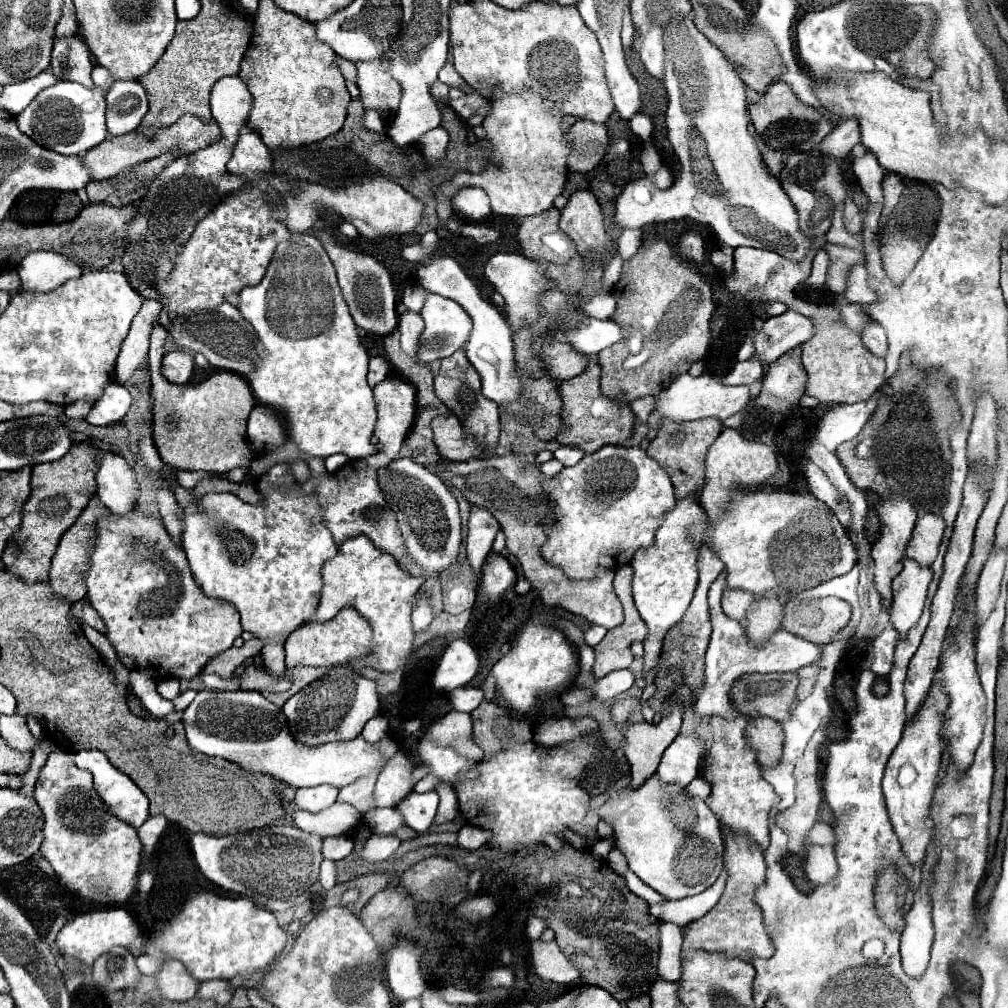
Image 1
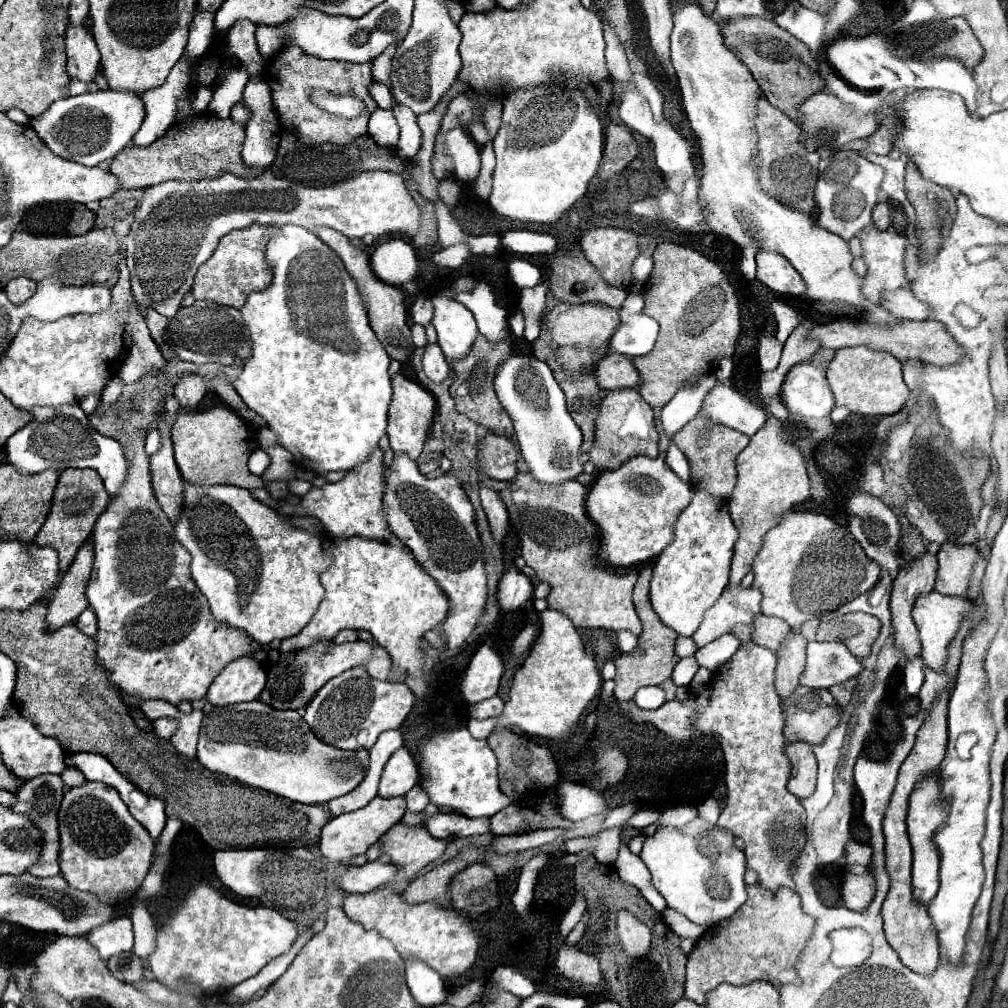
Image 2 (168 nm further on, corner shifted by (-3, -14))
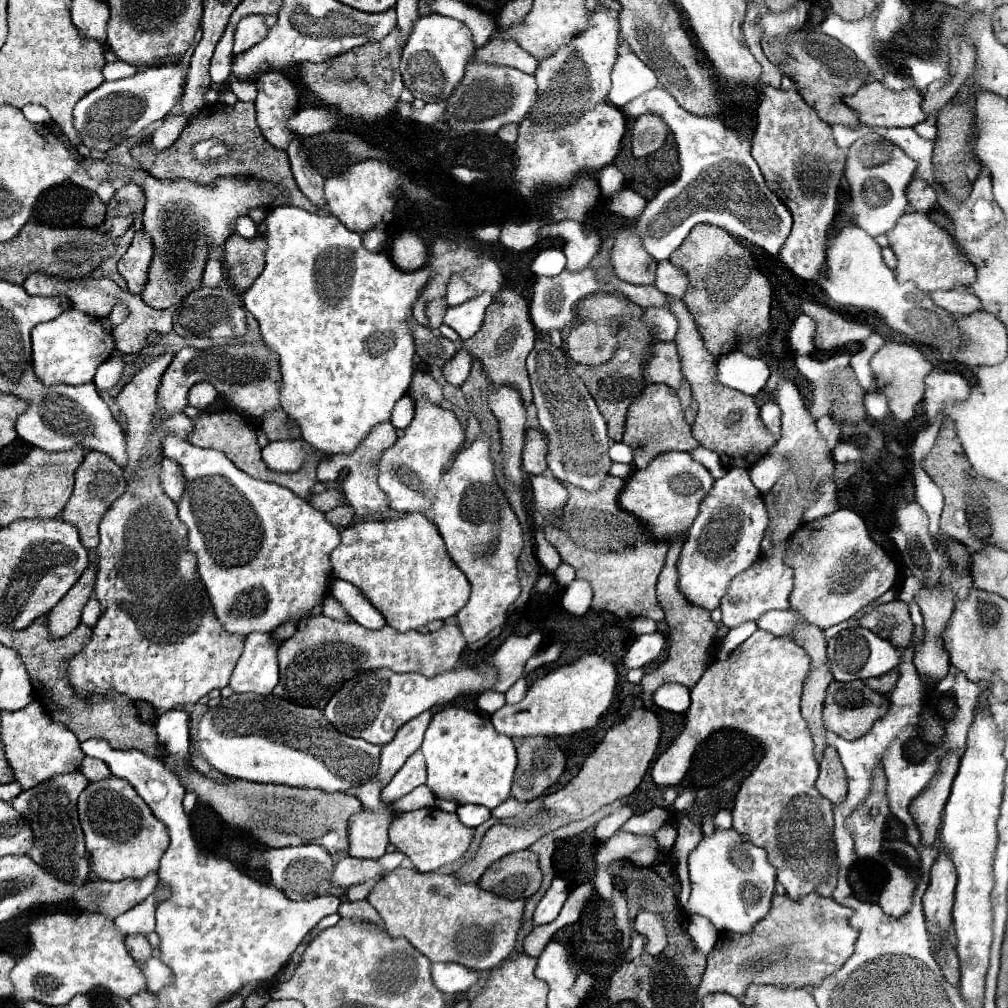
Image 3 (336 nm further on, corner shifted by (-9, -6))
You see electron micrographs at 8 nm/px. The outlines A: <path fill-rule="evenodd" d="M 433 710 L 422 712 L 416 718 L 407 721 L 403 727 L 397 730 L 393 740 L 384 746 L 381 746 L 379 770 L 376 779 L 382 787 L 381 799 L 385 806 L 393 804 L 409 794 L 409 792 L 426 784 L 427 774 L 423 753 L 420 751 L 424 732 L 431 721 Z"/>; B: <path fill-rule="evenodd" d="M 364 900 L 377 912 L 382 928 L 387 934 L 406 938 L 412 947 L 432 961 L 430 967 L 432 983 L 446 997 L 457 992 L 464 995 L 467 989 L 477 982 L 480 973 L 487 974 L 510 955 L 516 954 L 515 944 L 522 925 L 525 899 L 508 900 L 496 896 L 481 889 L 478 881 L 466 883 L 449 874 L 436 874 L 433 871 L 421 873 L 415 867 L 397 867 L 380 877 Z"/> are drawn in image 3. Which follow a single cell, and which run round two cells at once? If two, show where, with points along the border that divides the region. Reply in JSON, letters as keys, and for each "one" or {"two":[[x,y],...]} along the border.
{"A":{"two":[[419,749],[417,748],[406,758],[382,787]]},"B":{"two":[[432,962],[455,961],[480,972]]}}

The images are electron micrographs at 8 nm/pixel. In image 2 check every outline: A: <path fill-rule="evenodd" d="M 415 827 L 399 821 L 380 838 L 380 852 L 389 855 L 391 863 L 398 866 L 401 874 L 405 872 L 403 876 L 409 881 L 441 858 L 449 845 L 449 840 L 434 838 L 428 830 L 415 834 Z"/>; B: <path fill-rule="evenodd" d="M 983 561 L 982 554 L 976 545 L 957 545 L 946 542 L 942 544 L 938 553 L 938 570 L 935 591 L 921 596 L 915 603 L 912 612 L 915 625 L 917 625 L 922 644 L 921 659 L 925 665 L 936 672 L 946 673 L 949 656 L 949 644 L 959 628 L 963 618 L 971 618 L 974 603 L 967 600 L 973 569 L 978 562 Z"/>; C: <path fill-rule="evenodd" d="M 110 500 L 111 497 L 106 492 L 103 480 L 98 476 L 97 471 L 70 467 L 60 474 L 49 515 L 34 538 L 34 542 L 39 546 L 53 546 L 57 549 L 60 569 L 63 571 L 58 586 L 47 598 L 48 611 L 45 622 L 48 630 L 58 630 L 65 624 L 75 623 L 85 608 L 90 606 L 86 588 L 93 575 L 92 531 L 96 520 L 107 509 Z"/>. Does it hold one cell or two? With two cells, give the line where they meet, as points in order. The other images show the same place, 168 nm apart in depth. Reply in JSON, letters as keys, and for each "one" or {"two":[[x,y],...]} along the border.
{"A":"one","B":{"two":[[935,591],[950,595],[965,598]]},"C":{"two":[[90,538],[76,552],[72,562],[64,572]]}}

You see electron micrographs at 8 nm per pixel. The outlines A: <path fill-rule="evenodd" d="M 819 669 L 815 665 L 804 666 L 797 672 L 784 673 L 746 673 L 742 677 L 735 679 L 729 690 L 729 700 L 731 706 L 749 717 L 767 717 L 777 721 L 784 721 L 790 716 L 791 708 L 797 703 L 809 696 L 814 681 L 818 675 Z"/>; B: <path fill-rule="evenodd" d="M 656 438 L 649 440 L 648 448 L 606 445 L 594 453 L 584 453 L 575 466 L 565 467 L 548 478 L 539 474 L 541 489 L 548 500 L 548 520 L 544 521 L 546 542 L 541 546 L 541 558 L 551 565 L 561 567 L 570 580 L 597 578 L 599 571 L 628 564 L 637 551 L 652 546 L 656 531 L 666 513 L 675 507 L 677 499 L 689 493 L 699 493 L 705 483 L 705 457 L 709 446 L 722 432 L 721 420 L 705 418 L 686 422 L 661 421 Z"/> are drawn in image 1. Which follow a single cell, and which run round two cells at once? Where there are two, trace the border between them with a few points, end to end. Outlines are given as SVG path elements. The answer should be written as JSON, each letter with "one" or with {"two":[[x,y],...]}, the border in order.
{"A":{"two":[[794,673],[797,675],[796,691],[794,693],[794,697],[797,700]]},"B":{"two":[[645,450],[668,475],[672,482],[673,493],[676,499]]}}

